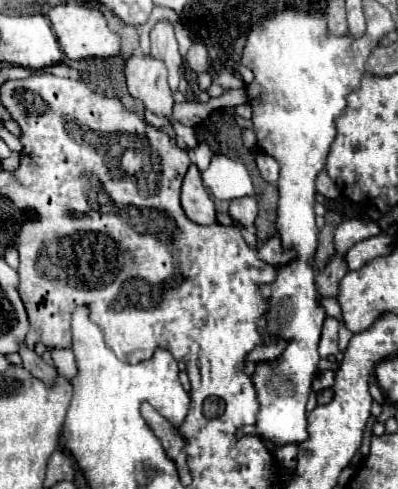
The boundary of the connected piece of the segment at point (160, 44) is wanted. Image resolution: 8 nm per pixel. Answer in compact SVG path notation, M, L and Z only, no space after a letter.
M161 21L151 29L151 55L165 63L169 71L169 87L171 91L177 91L181 81L181 53L177 49L177 39L173 35L173 25L169 21Z

